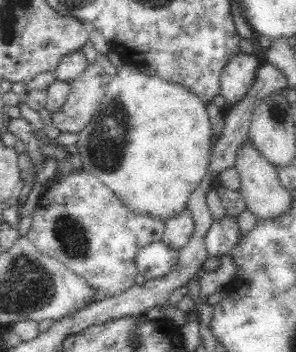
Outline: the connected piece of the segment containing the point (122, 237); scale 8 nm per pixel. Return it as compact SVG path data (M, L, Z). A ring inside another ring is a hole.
M83 167L74 168L50 182L31 215L32 225L26 235L27 238L41 254L60 261L70 271L84 278L96 290L94 299L90 299L91 302L121 294L132 287L138 275L135 264L137 251L149 243L160 242L165 231L165 223L162 220L147 214L130 212L130 209L109 187L106 187L105 183Z

